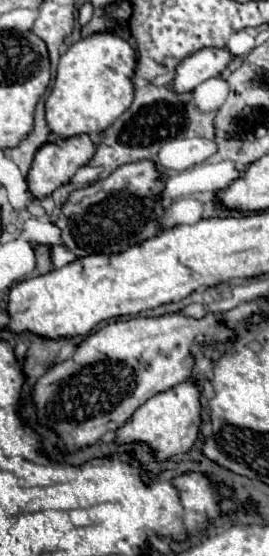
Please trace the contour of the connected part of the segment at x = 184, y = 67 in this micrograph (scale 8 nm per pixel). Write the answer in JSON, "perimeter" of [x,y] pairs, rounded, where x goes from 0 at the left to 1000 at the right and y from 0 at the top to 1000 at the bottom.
{"perimeter":[[[844,88],[725,92],[651,121],[651,135],[628,156],[651,167],[717,164],[740,149],[784,138],[807,138],[851,117],[851,110],[859,110],[859,99]]]}

